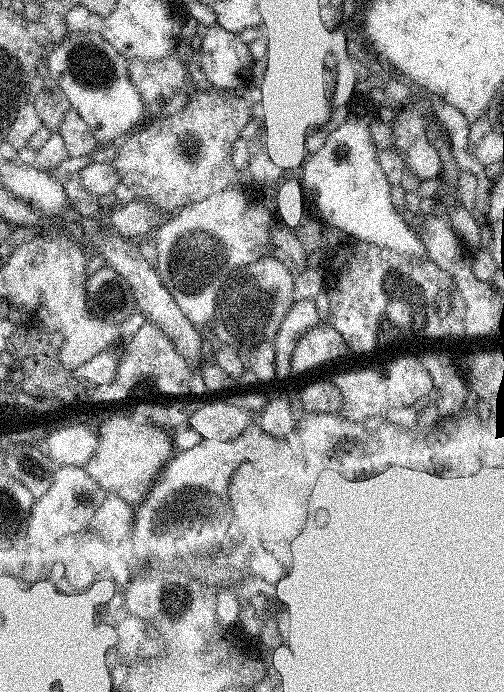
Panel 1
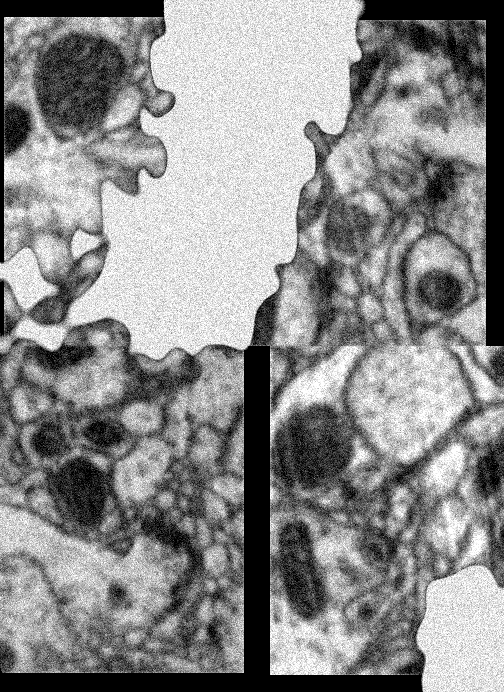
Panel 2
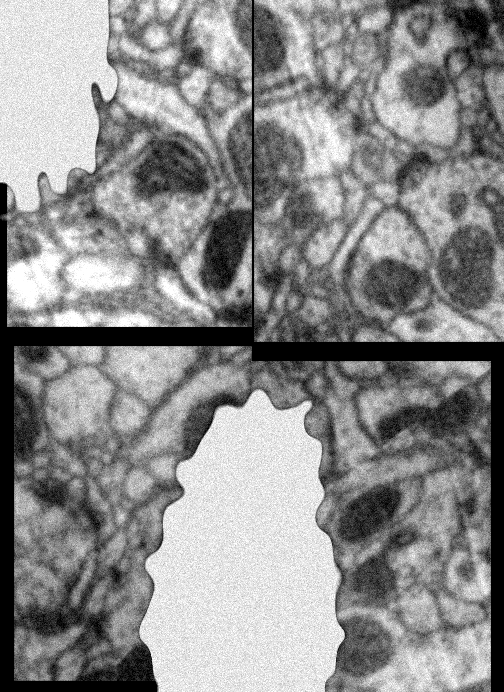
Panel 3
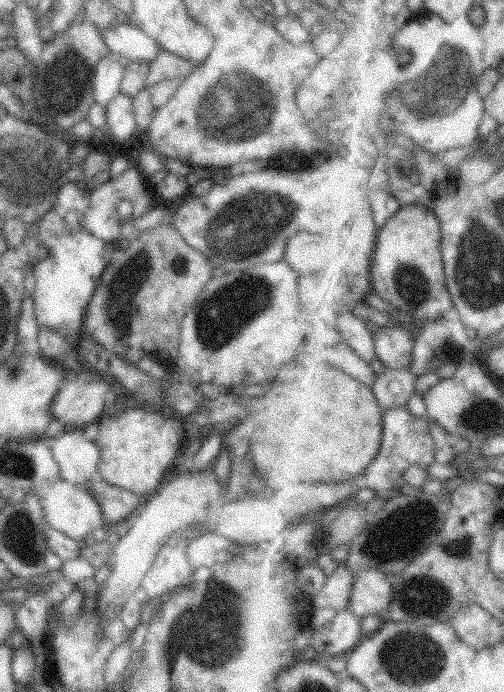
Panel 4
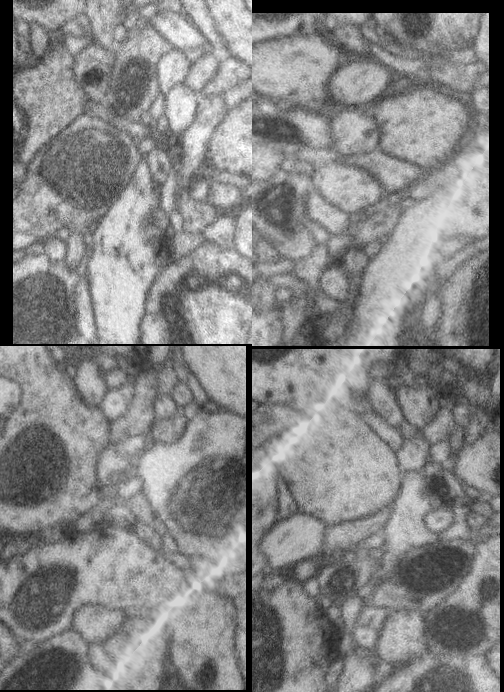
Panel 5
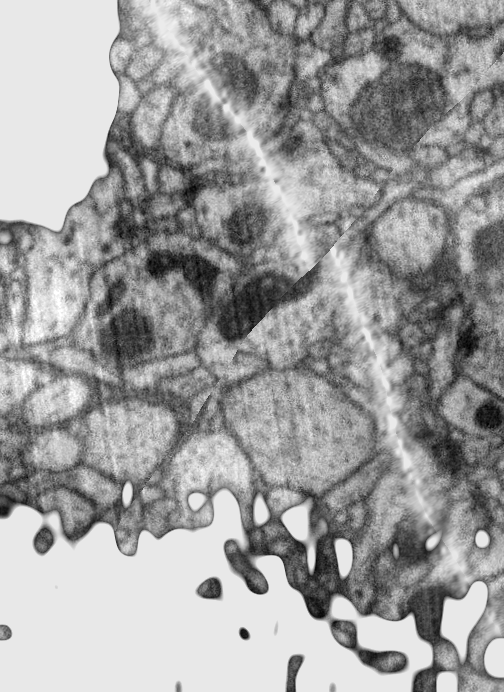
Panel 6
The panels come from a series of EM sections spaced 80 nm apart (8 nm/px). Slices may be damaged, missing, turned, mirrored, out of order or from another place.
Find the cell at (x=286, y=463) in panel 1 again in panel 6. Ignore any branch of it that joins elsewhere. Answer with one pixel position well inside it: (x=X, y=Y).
(x=298, y=431)

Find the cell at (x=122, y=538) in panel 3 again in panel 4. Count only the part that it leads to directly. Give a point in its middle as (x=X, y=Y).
(x=117, y=662)

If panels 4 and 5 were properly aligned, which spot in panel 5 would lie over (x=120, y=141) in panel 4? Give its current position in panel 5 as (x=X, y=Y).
(x=178, y=144)

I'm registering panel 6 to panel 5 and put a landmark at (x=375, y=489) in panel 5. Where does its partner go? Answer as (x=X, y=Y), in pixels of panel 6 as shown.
(x=352, y=458)

